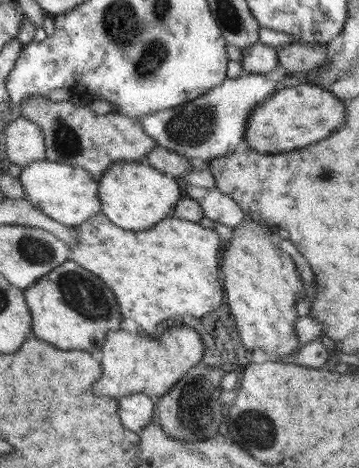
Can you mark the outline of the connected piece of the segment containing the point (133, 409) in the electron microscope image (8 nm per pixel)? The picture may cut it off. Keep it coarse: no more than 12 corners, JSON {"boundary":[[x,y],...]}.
{"boundary":[[141,393],[119,398],[119,418],[139,432],[154,418],[154,400]]}

